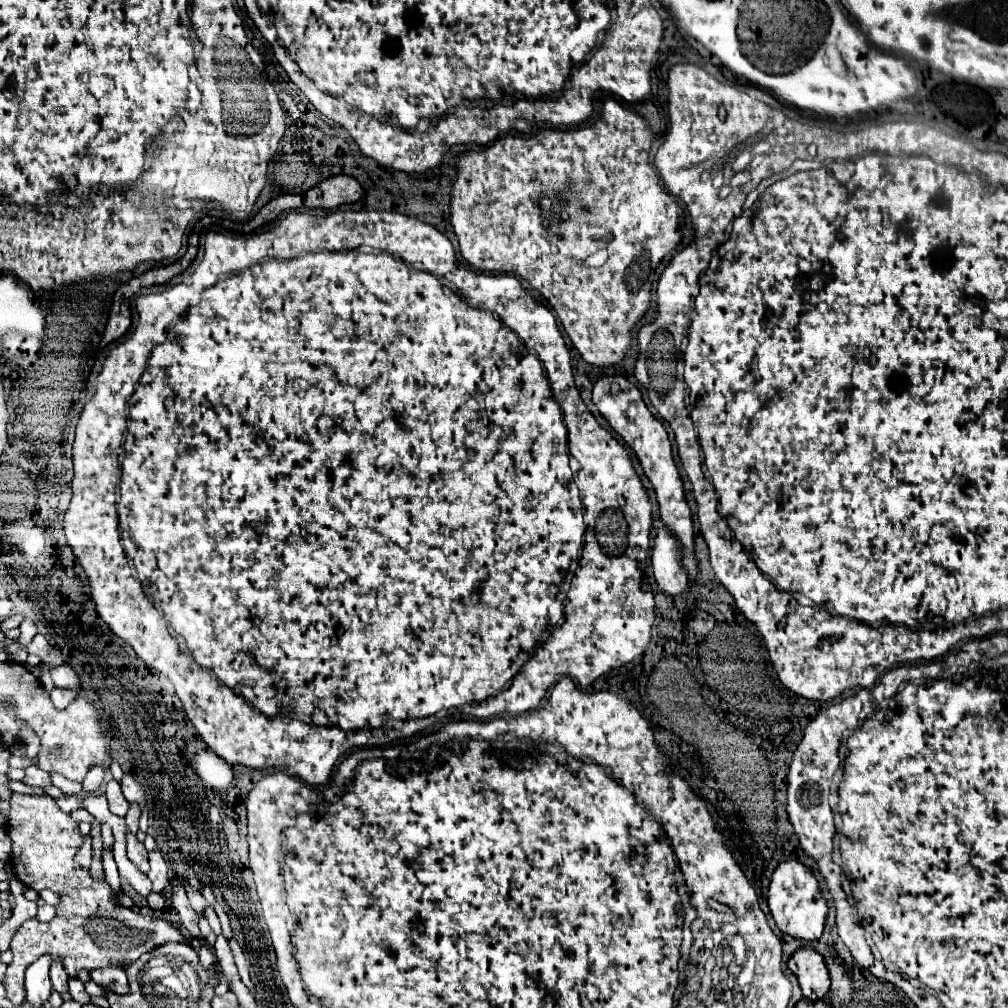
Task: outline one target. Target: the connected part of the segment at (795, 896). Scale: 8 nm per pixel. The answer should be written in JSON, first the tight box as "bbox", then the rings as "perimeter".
{"bbox":[768,860,828,942],"perimeter":[[[786,860],[774,870],[770,890],[768,890],[768,908],[782,934],[792,936],[796,940],[808,940],[808,942],[820,938],[824,930],[826,914],[828,914],[826,900],[822,898],[818,888],[818,880],[798,860]]]}

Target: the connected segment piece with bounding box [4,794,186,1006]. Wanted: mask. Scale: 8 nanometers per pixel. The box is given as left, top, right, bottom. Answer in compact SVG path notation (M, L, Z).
M12 794L10 798L10 816L8 816L8 824L6 824L6 832L10 836L12 842L12 854L10 854L10 864L12 870L16 874L16 878L34 890L54 890L60 894L60 904L56 906L56 916L48 922L42 924L38 920L26 920L18 932L12 938L10 944L10 952L14 954L12 962L8 964L6 976L4 976L4 988L8 998L20 1006L25 1002L25 970L36 962L40 956L50 954L52 958L60 958L64 964L64 970L70 978L76 978L78 970L96 970L96 968L104 968L104 966L124 966L124 962L136 962L144 952L154 950L156 946L162 946L164 942L186 942L186 938L182 936L182 932L178 928L174 928L172 924L164 922L162 918L150 918L138 912L132 912L128 908L116 910L116 896L114 890L110 888L110 884L104 878L92 878L90 872L82 866L78 866L74 862L76 852L80 850L80 846L84 844L84 838L80 834L78 822L72 820L70 814L62 812L56 802L50 796L28 796L28 794Z

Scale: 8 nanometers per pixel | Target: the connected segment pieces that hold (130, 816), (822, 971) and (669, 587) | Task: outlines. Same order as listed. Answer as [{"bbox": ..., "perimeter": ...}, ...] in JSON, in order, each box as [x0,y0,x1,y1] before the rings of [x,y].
[{"bbox":[126,804,140,834],"perimeter":[[[130,804],[130,810],[128,810],[128,814],[126,814],[126,826],[128,826],[128,830],[130,830],[132,834],[138,832],[138,818],[140,818],[140,806]]]},{"bbox":[788,948,830,1002],"perimeter":[[[812,948],[796,950],[788,960],[788,970],[798,978],[804,998],[816,1002],[822,1000],[830,986],[830,976],[824,958]]]},{"bbox":[652,528,688,596],"perimeter":[[[660,528],[658,536],[654,538],[652,570],[660,592],[678,596],[686,590],[688,578],[684,578],[684,570],[680,570],[680,546],[664,528]]]}]

